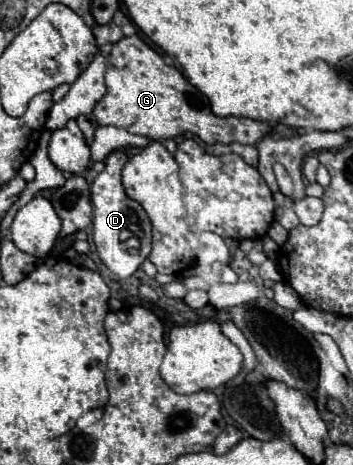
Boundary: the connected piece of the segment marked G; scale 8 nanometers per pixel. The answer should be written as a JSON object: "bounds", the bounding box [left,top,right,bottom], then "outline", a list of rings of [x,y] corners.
{"bounds":[90,36,270,144],"outline":[[[124,36],[116,42],[116,62],[106,72],[106,94],[96,102],[90,122],[96,126],[120,126],[132,134],[142,134],[152,140],[176,138],[178,134],[196,134],[202,142],[242,142],[256,144],[270,126],[260,120],[240,118],[240,116],[216,116],[208,108],[204,94],[188,84],[178,68],[164,64],[162,56],[146,46],[138,36]]]}

